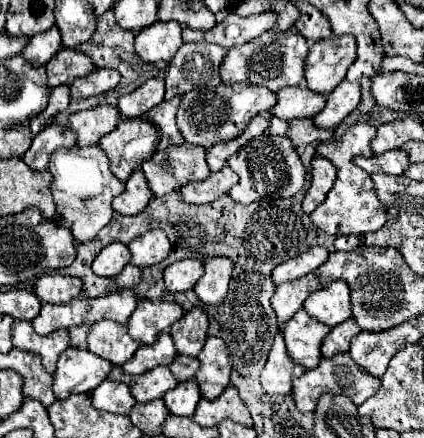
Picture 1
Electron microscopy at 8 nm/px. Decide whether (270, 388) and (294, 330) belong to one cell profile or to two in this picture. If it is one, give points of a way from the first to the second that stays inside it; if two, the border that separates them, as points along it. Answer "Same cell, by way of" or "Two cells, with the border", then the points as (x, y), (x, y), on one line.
Two cells, with the border (281, 330), (284, 336), (284, 341), (287, 347), (289, 358), (291, 358), (291, 360), (293, 360), (295, 364), (301, 365), (305, 370)

